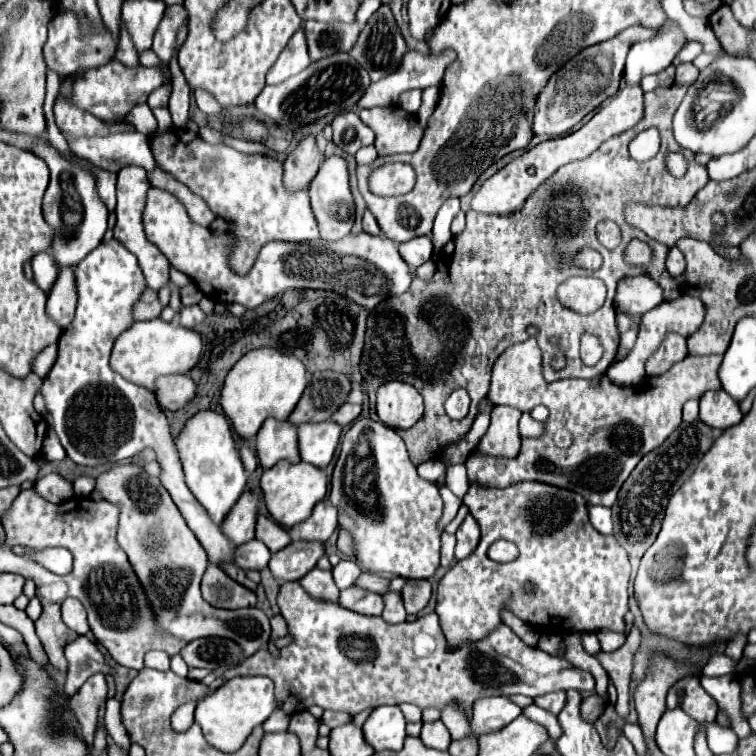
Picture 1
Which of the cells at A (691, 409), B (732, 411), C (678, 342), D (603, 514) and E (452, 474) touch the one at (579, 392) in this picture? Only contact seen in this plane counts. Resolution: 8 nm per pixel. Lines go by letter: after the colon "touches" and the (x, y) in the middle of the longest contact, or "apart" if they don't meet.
A: touches (683, 407)
B: touches (709, 390)
C: touches (674, 363)
D: touches (599, 505)
E: touches (466, 473)

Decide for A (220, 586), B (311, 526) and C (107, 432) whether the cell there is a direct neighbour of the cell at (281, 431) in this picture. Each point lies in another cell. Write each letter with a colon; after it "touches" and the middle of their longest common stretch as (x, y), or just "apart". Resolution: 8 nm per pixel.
A: apart
B: apart
C: apart

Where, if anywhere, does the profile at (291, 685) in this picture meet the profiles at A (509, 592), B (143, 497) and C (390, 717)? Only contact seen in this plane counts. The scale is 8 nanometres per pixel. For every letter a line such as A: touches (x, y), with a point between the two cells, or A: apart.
A: touches (464, 643)
B: touches (254, 653)
C: touches (384, 705)

